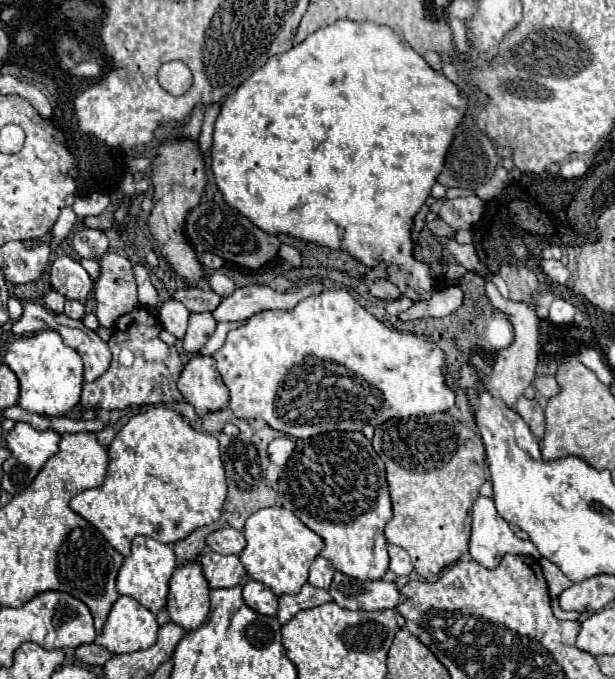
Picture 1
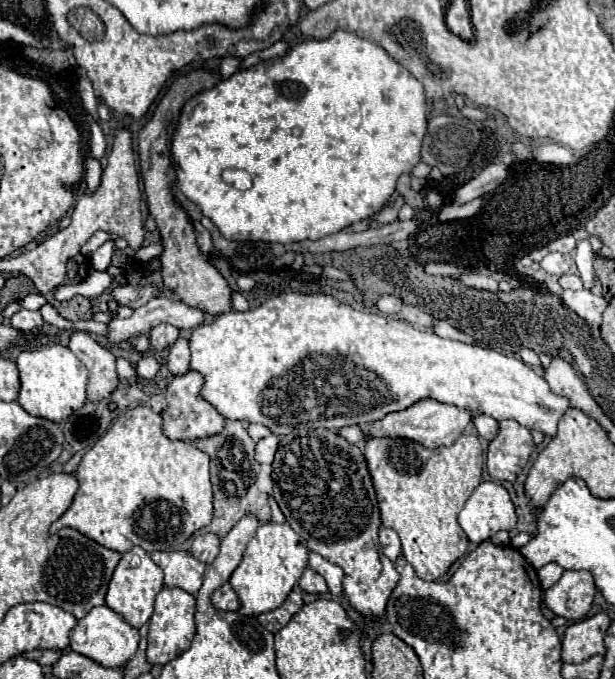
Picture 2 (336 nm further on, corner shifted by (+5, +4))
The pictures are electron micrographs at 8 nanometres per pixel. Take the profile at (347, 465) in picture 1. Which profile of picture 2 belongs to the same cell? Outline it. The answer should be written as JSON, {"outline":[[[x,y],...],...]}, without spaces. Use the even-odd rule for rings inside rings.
{"outline":[[[309,429],[301,433],[293,431],[289,435],[283,435],[279,441],[271,477],[275,483],[273,497],[279,503],[291,529],[305,539],[311,551],[323,555],[345,571],[343,593],[347,595],[351,607],[365,617],[381,617],[385,613],[387,599],[399,581],[399,573],[395,565],[385,559],[379,547],[377,529],[381,525],[381,519],[363,451],[357,445],[345,443],[345,439],[341,439],[331,429]]]}

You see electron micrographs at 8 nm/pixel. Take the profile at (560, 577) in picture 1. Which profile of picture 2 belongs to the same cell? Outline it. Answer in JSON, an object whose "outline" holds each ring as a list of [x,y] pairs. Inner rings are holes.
{"outline":[[[547,563],[547,565],[543,565],[537,573],[539,573],[541,587],[543,587],[543,589],[549,589],[553,583],[559,581],[559,575],[563,573],[563,567],[559,567],[557,563]]]}

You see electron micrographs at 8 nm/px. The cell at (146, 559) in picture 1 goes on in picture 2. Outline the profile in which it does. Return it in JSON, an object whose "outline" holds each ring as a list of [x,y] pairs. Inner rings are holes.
{"outline":[[[133,547],[123,555],[119,565],[115,567],[115,573],[109,581],[109,589],[105,595],[105,605],[119,613],[125,623],[139,629],[143,623],[149,621],[153,613],[155,595],[163,589],[163,571],[149,559],[149,555],[141,547]]]}

